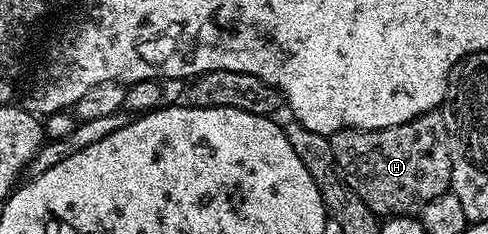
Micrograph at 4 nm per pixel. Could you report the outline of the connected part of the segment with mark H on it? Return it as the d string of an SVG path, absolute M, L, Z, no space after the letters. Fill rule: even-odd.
M439 110L427 111L426 114L414 117L402 125L390 125L386 129L347 127L336 131L330 138L336 170L344 179L344 184L354 193L358 193L358 197L362 197L364 204L378 217L419 216L421 209L430 201L434 201L434 197L451 188L450 149L444 117Z

